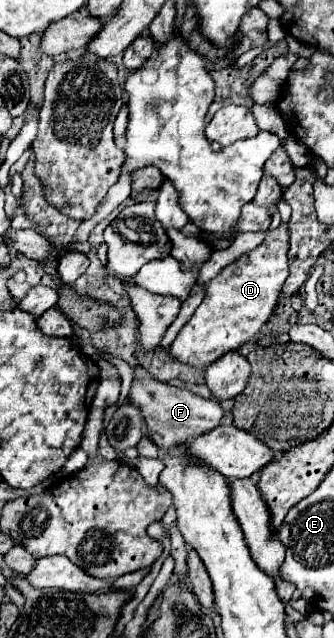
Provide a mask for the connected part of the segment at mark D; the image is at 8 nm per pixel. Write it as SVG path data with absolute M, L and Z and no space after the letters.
M283 223L277 229L269 231L265 241L257 249L227 265L215 279L211 279L205 285L203 303L197 307L195 315L185 323L185 327L173 341L171 357L197 369L205 369L221 355L239 349L245 341L259 335L261 327L273 315L273 309L279 303L281 287L289 275L287 251L289 227L287 223Z

